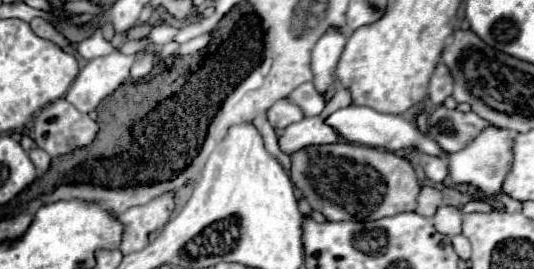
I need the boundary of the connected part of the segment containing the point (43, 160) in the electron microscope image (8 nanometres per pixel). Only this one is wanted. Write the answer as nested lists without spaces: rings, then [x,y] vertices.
[[[38,147],[36,149],[30,149],[30,159],[32,159],[32,163],[36,165],[36,169],[40,173],[46,173],[48,167],[50,167],[50,161],[52,161],[52,157],[46,151],[38,149]]]

